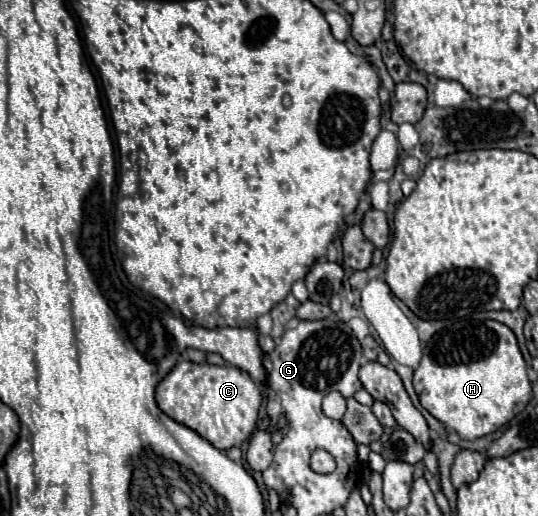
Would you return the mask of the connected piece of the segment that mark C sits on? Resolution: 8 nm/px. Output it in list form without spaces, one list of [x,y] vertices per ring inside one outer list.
[[[177,362],[157,384],[155,400],[169,418],[195,430],[217,450],[229,450],[233,446],[241,446],[253,434],[263,398],[259,384],[235,366]]]

